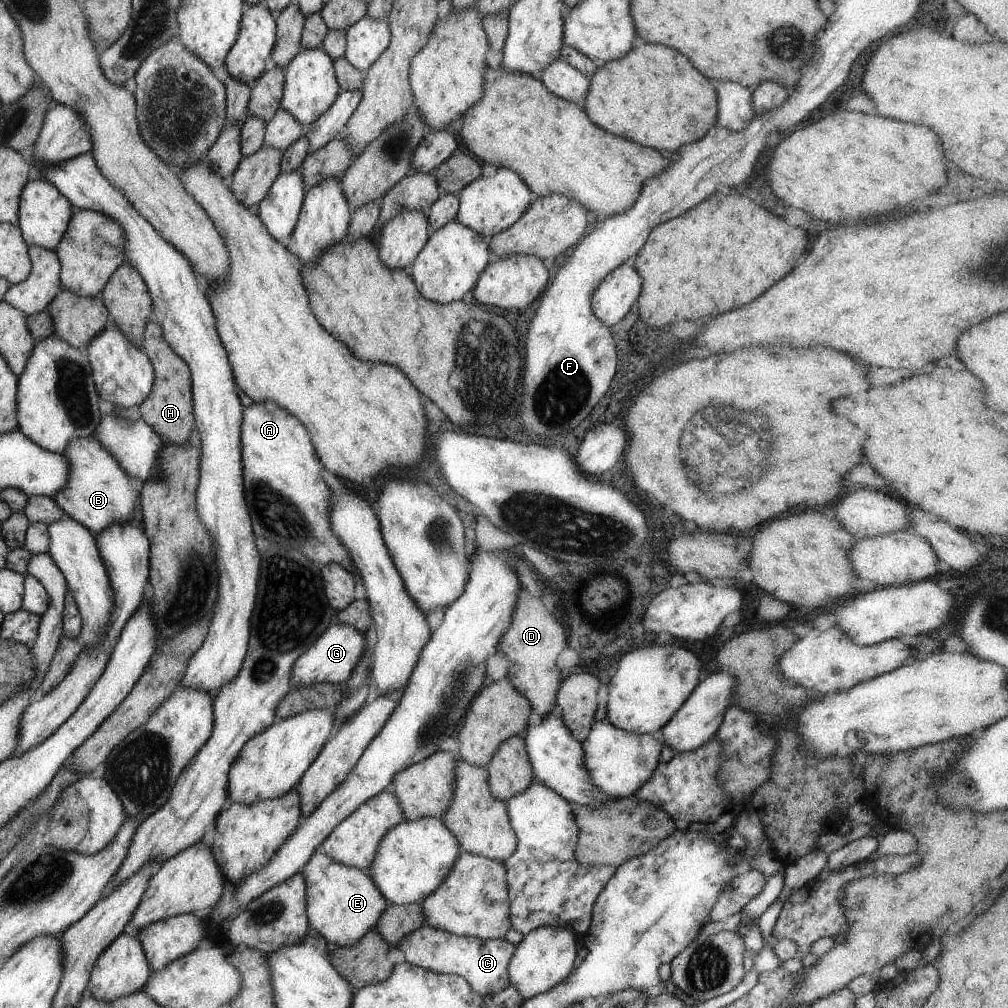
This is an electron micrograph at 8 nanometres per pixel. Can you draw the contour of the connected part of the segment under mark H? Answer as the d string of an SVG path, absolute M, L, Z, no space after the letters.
M154 317L147 320L141 344L154 364L155 382L150 394L138 405L140 420L151 425L166 445L190 443L190 438L196 432L195 414L192 414L194 390L190 390L190 366L164 338L163 327Z

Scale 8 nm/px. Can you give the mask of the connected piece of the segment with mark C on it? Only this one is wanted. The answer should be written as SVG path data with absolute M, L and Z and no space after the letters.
M424 924L404 937L398 948L404 952L406 963L437 973L461 976L482 996L503 991L511 984L508 967L515 946L505 938L484 940L476 937L461 937Z

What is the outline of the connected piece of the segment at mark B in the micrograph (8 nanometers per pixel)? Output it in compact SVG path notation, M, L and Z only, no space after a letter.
M96 437L75 438L62 454L70 465L70 479L53 498L71 519L79 521L95 535L116 521L132 517L142 520L142 510L138 508L139 494L130 486L130 480L119 461Z

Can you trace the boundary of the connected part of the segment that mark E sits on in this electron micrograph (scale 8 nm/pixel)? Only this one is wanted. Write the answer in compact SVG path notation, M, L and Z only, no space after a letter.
M320 851L311 856L301 873L304 875L307 884L306 906L309 926L318 931L318 934L327 940L330 947L354 946L368 931L376 930L380 915L388 906L388 902L368 873L356 867L337 863Z

